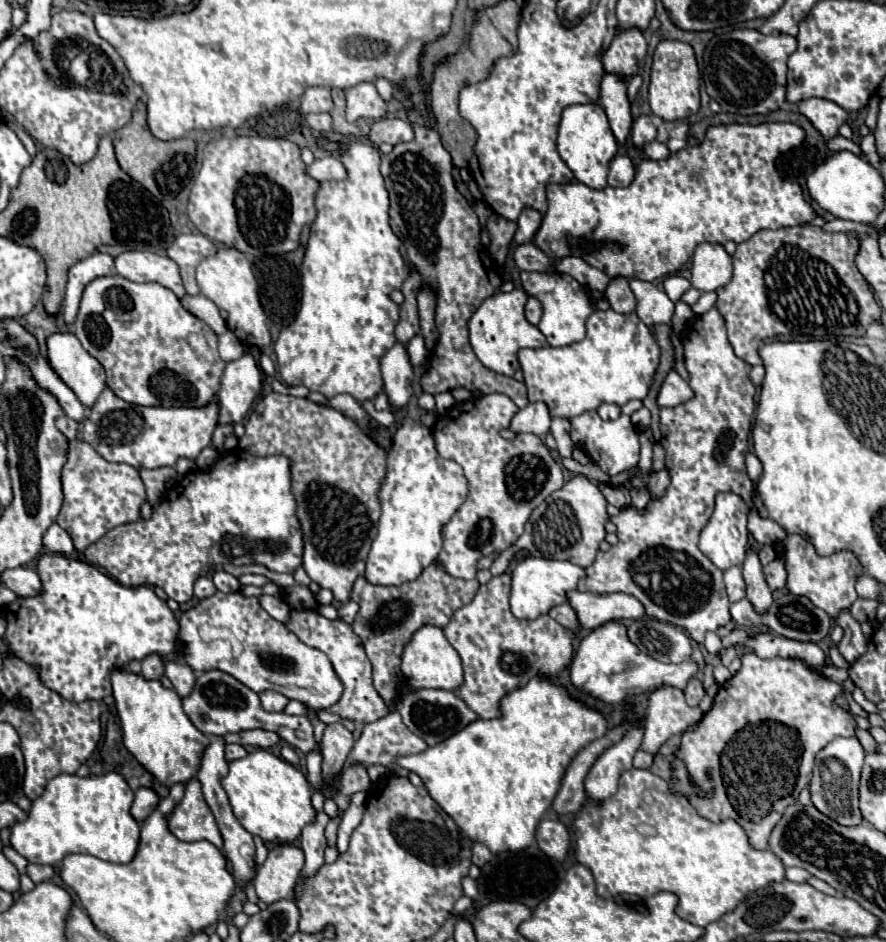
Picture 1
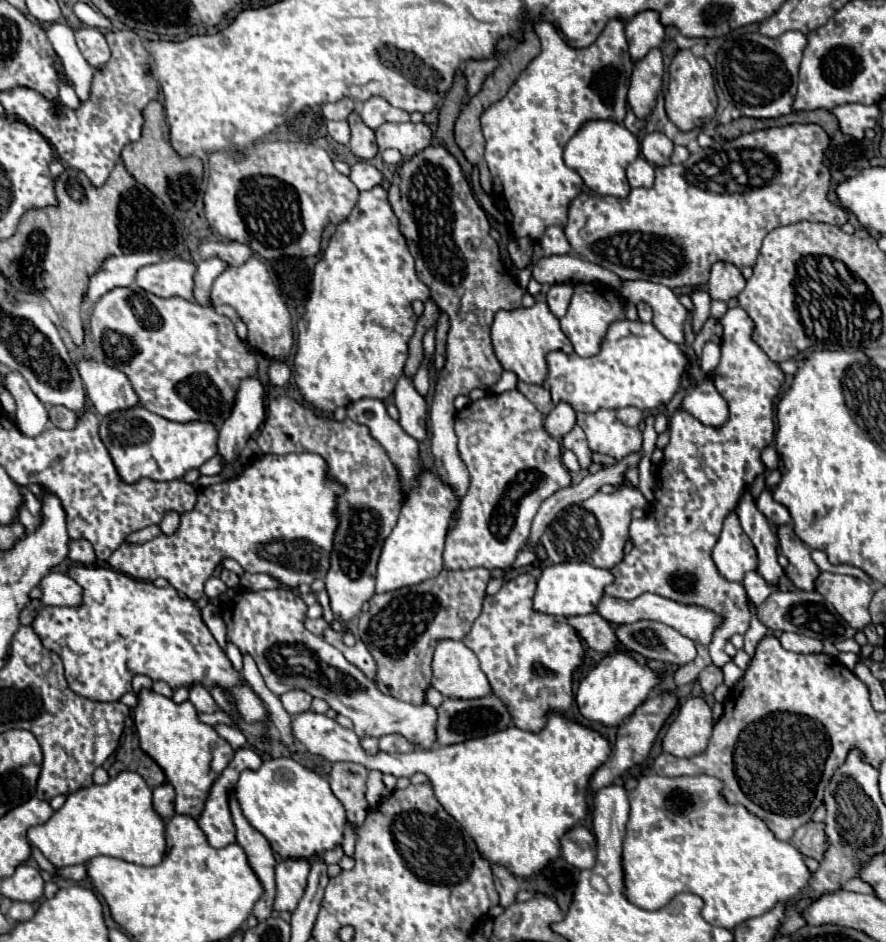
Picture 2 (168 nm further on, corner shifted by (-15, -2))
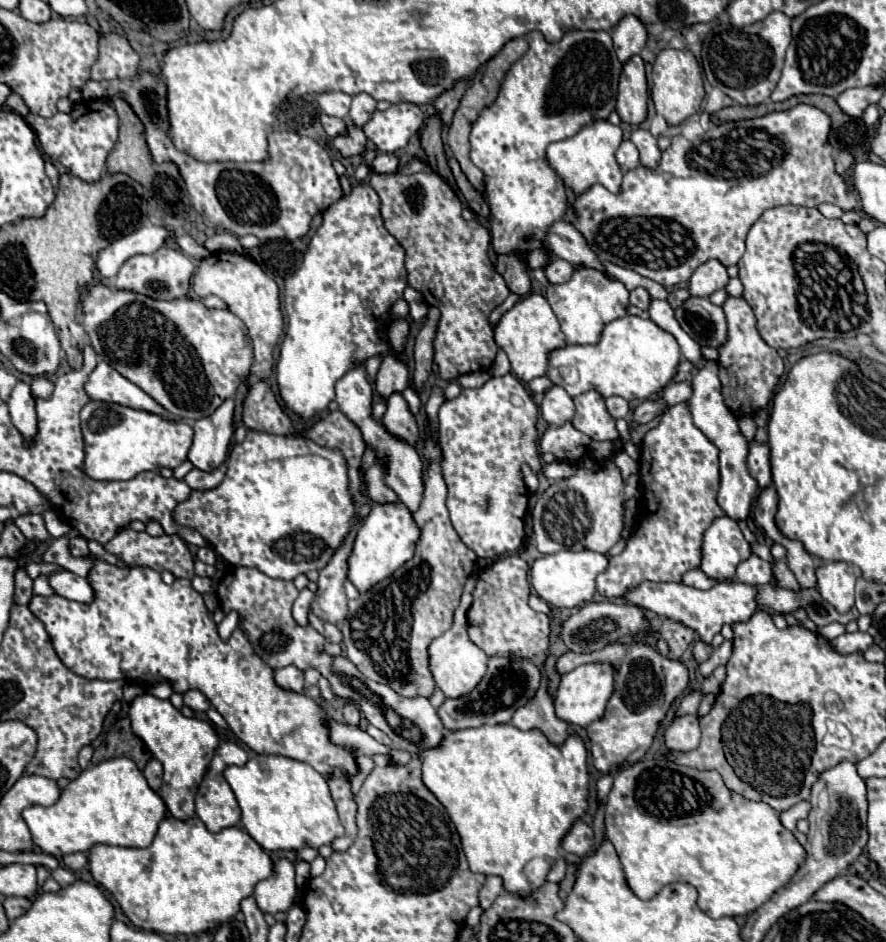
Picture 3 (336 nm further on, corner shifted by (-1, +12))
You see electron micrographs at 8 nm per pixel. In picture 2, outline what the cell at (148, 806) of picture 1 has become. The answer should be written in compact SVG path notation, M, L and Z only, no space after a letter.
M161 784L161 786L153 788L153 806L163 820L173 818L173 814L175 814L173 802L175 802L175 790L171 784Z

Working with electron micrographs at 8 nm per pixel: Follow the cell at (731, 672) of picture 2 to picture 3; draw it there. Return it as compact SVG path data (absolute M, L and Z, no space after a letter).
M641 582L637 584L637 588L625 592L623 598L635 606L655 612L657 616L669 618L673 622L679 622L695 630L699 638L709 644L713 636L721 632L723 624L747 622L753 616L753 612L757 610L755 594L757 594L755 586L741 584L741 582L723 582L723 584L715 584L709 590L697 590L693 586L683 586L675 582Z

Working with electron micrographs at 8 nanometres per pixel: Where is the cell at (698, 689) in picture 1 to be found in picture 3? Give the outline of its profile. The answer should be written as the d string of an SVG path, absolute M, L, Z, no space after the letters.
M697 640L695 646L693 646L693 658L697 660L697 664L703 664L709 656L711 656L711 646L701 642L701 640Z

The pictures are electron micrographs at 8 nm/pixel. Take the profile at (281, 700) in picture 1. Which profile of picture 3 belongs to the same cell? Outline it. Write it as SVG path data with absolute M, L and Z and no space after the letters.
M285 666L281 670L275 670L275 682L283 690L301 692L303 690L303 672L295 666Z

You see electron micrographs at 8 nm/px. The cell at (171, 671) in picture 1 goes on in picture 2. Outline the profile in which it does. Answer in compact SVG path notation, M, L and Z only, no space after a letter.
M191 686L191 690L189 690L189 700L191 700L191 704L197 708L197 712L207 712L207 714L211 714L211 712L217 712L219 708L215 706L215 700L211 698L211 692L207 690L207 688L203 688L203 686Z

